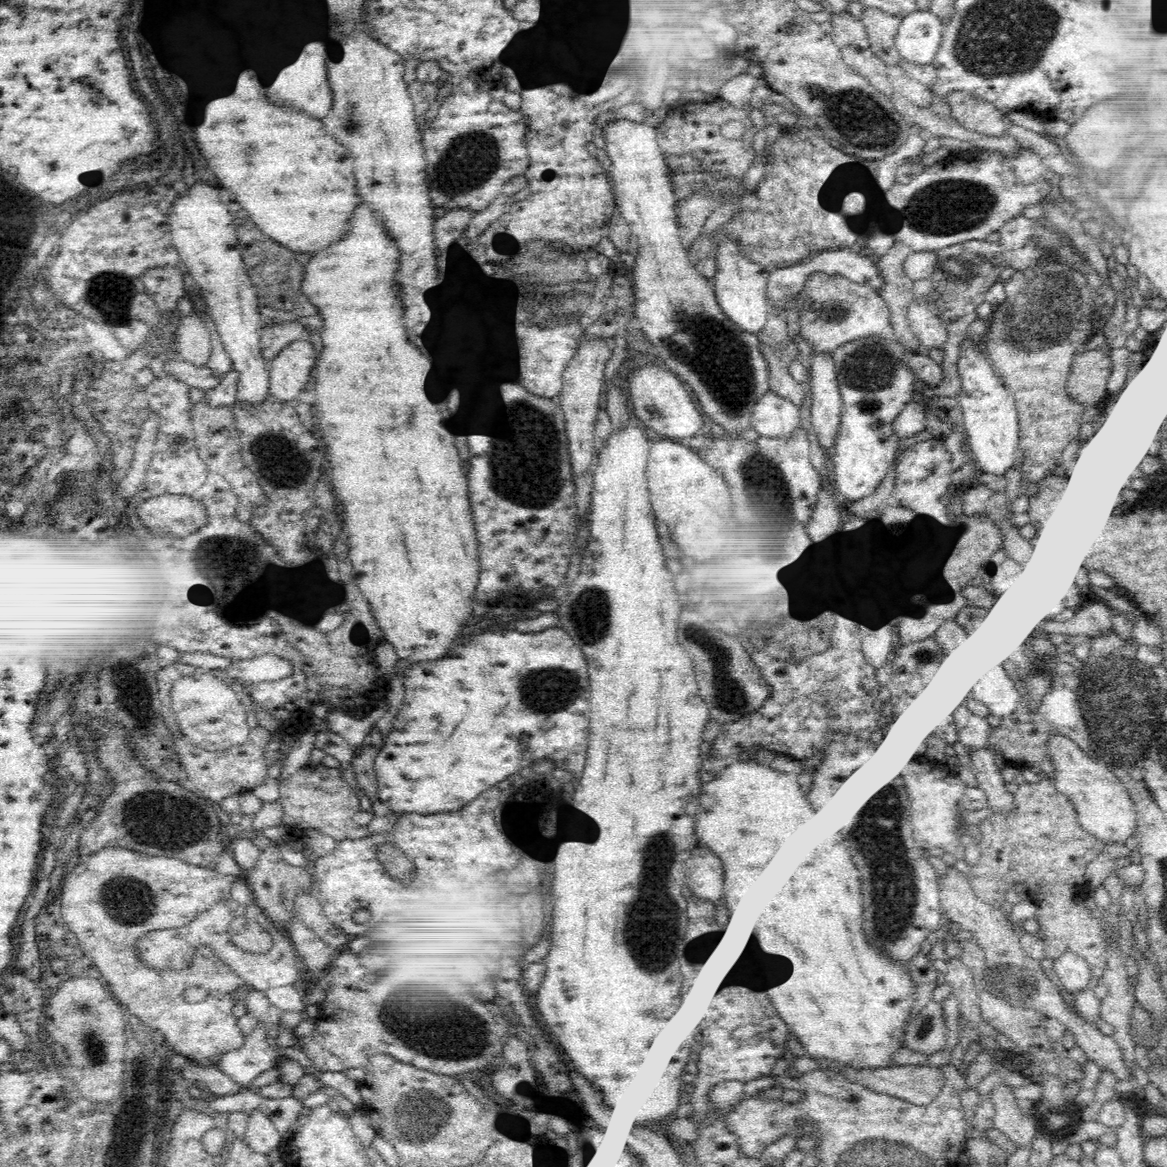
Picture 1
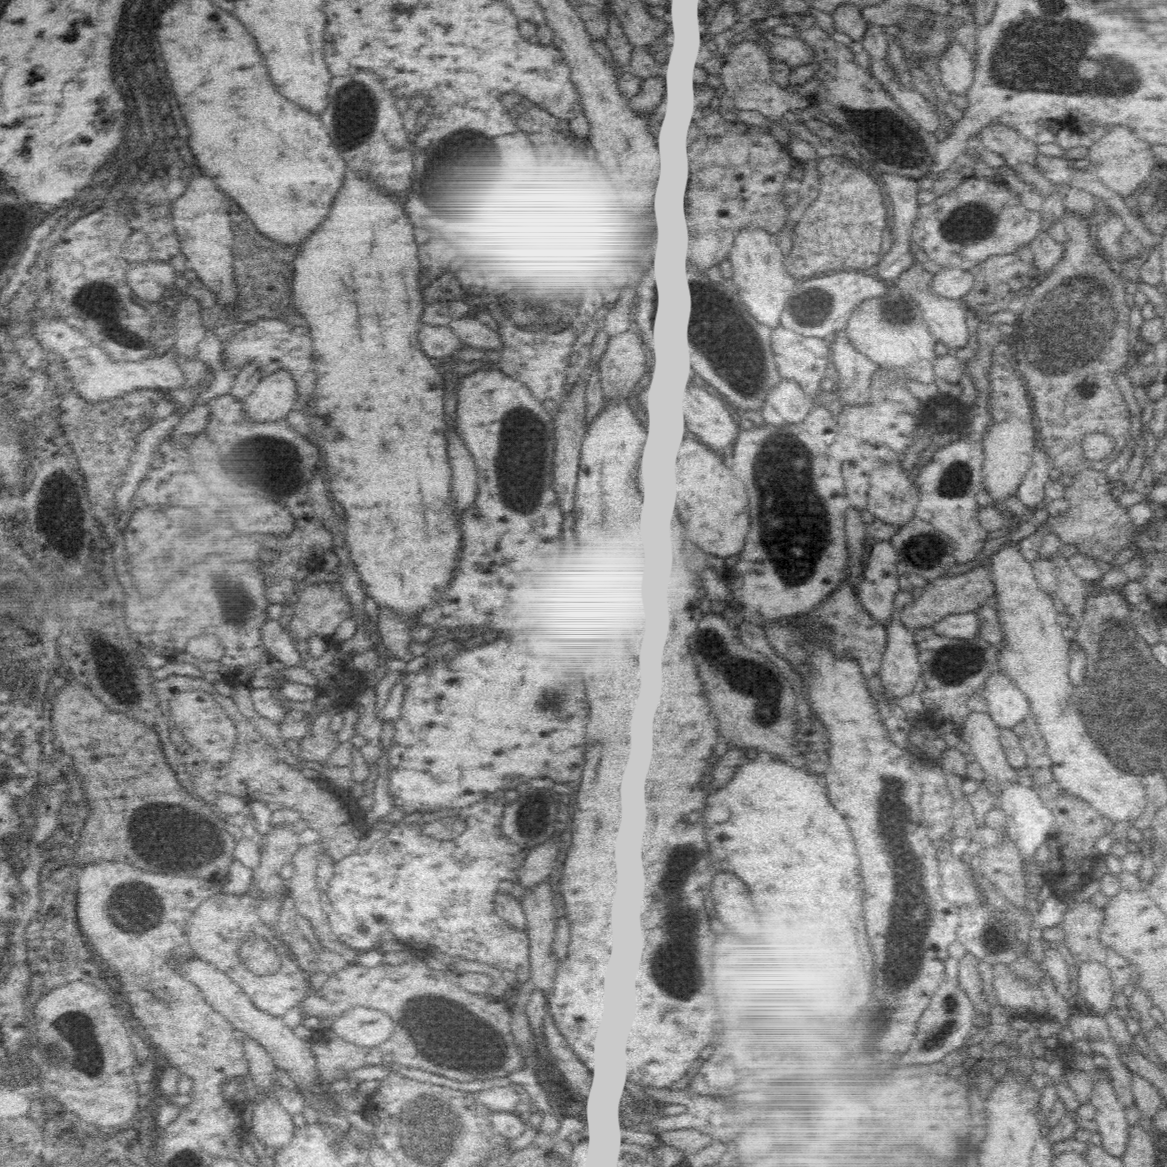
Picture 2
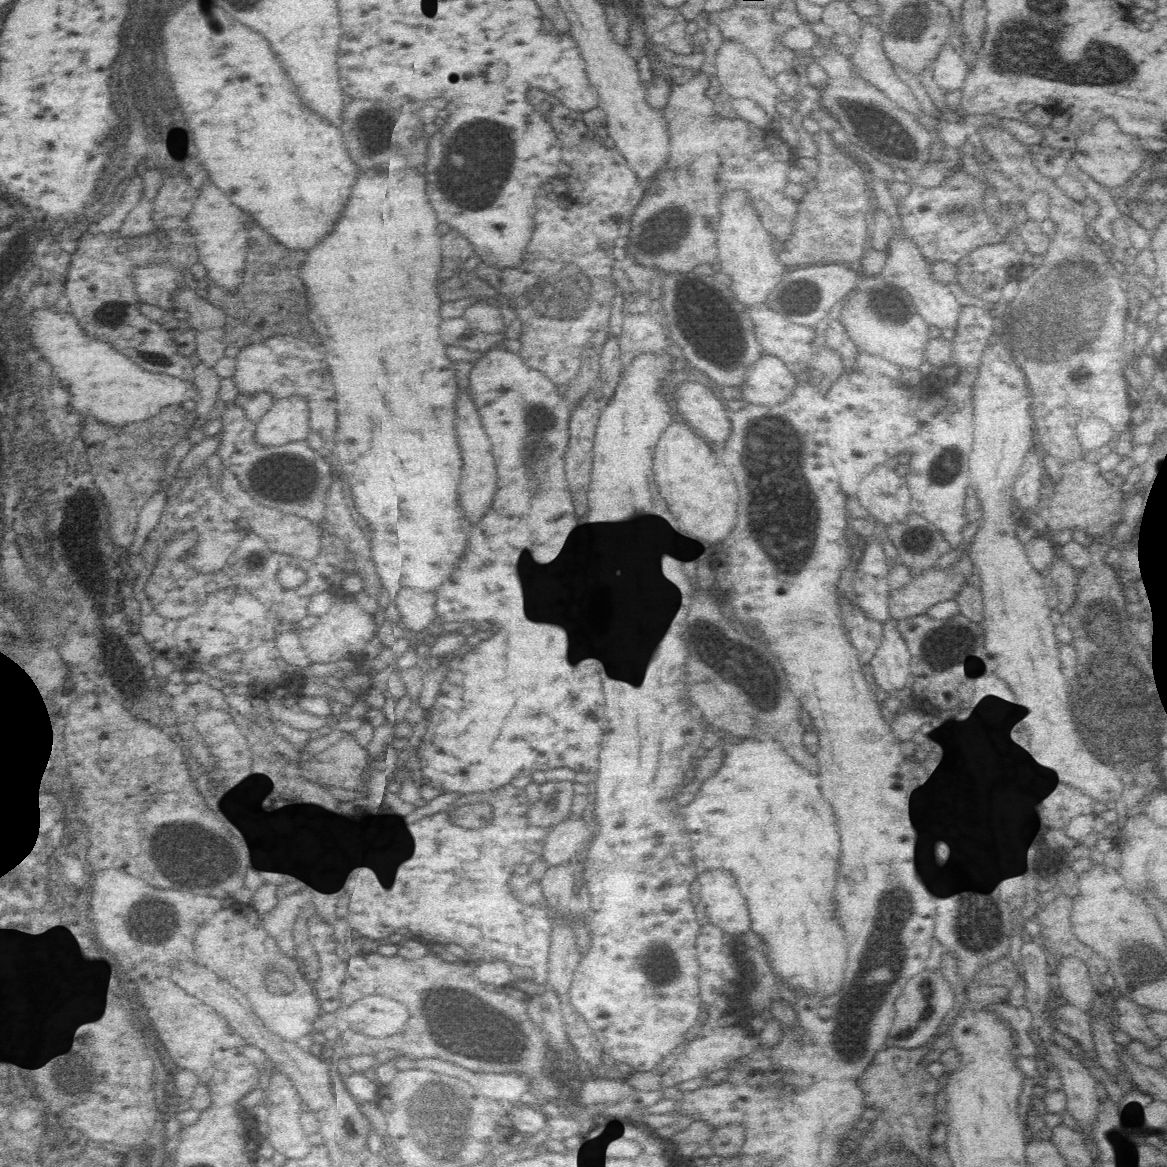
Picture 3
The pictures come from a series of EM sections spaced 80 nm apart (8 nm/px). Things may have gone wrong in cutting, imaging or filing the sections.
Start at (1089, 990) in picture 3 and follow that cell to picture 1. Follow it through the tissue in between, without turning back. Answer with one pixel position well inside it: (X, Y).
(1076, 976)

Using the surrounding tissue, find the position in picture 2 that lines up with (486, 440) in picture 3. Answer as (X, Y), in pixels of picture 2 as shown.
(472, 452)

